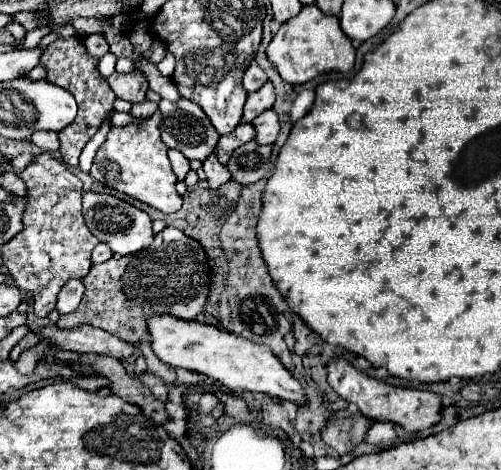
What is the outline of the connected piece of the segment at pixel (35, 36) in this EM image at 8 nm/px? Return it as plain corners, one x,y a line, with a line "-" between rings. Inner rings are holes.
33,29
33,31
27,31
27,35
25,35
25,39
21,41
21,45
17,46
16,49
35,49
37,47
37,43
47,35
47,33
51,33
51,29

